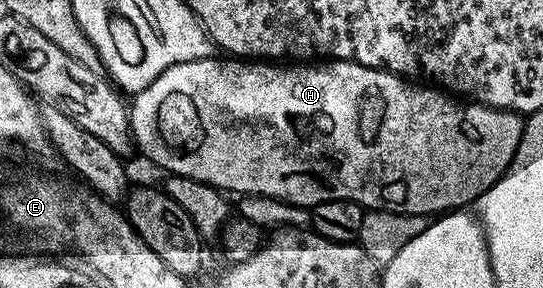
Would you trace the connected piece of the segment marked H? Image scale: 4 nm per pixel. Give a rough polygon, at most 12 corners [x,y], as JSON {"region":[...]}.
{"region":[[182,63],[172,176],[304,209],[474,204],[514,112],[359,63]]}

